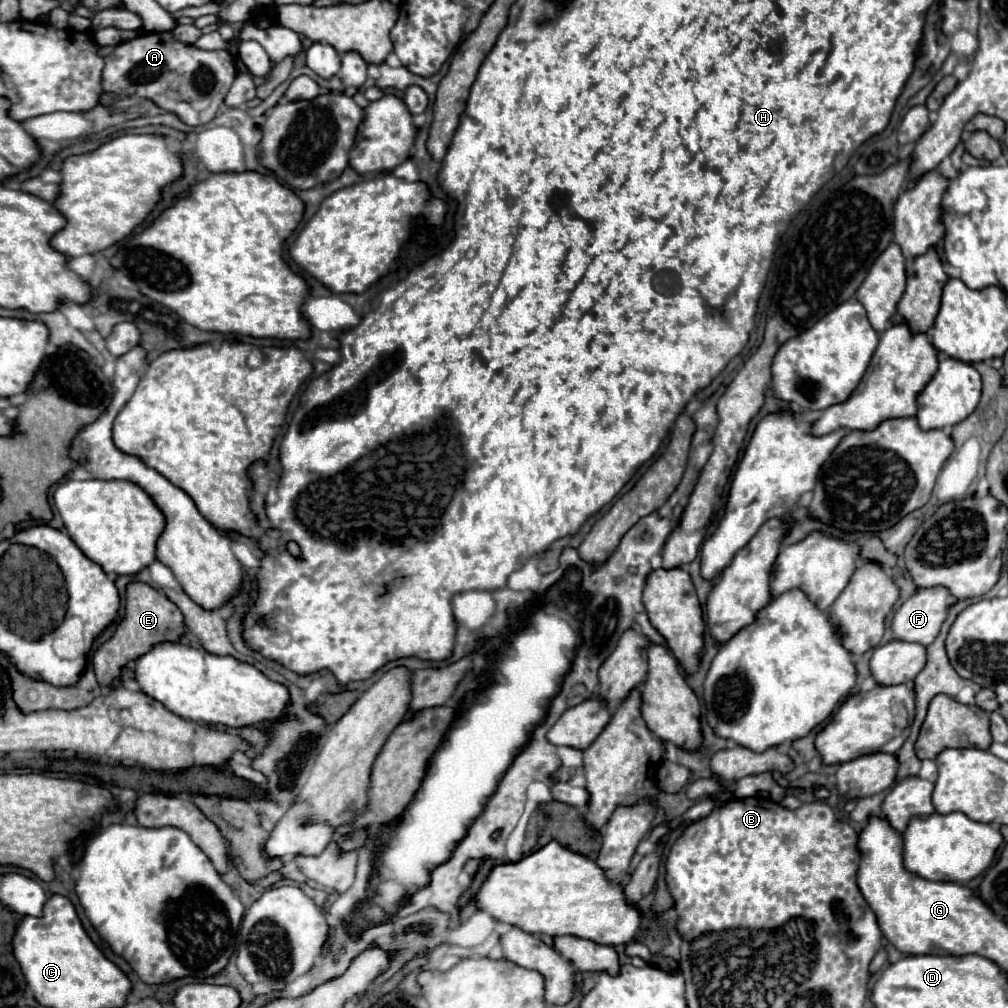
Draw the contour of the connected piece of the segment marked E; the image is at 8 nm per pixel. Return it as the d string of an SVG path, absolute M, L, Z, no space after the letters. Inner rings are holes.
M133 581L127 585L127 603L125 603L125 617L119 621L113 637L105 641L97 651L93 653L93 669L101 683L111 683L117 679L121 667L125 667L127 661L137 659L139 655L147 653L155 643L161 641L179 641L185 633L183 615L177 609L175 603L167 599L167 595L159 593L147 583Z

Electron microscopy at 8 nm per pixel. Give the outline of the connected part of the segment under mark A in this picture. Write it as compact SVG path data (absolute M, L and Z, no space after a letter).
M145 33L131 41L123 41L113 53L103 57L103 61L101 87L105 93L149 99L163 111L175 113L187 125L209 123L237 75L231 53L223 49L195 49L193 45L175 41L171 33Z

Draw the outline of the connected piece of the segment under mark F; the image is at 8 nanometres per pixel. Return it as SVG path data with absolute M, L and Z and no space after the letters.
M945 587L917 589L891 619L895 639L927 647L937 637L951 603L953 599Z

